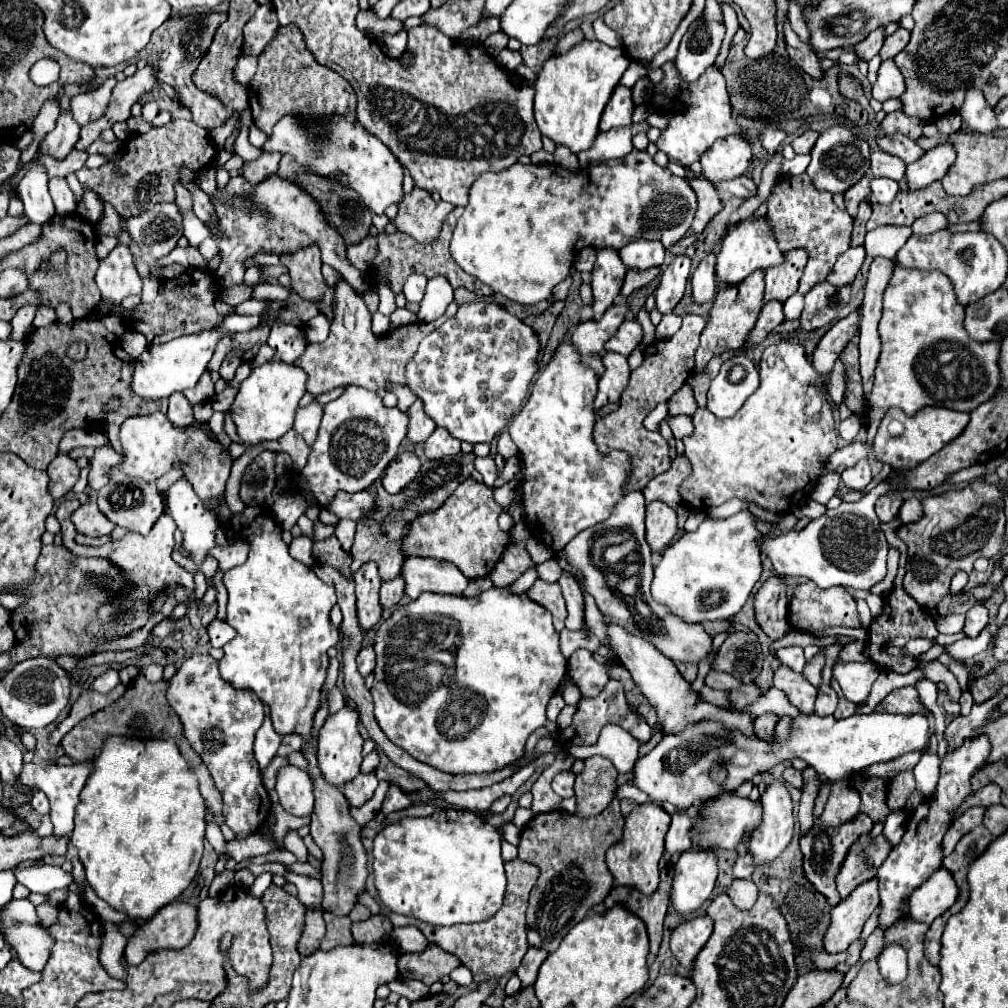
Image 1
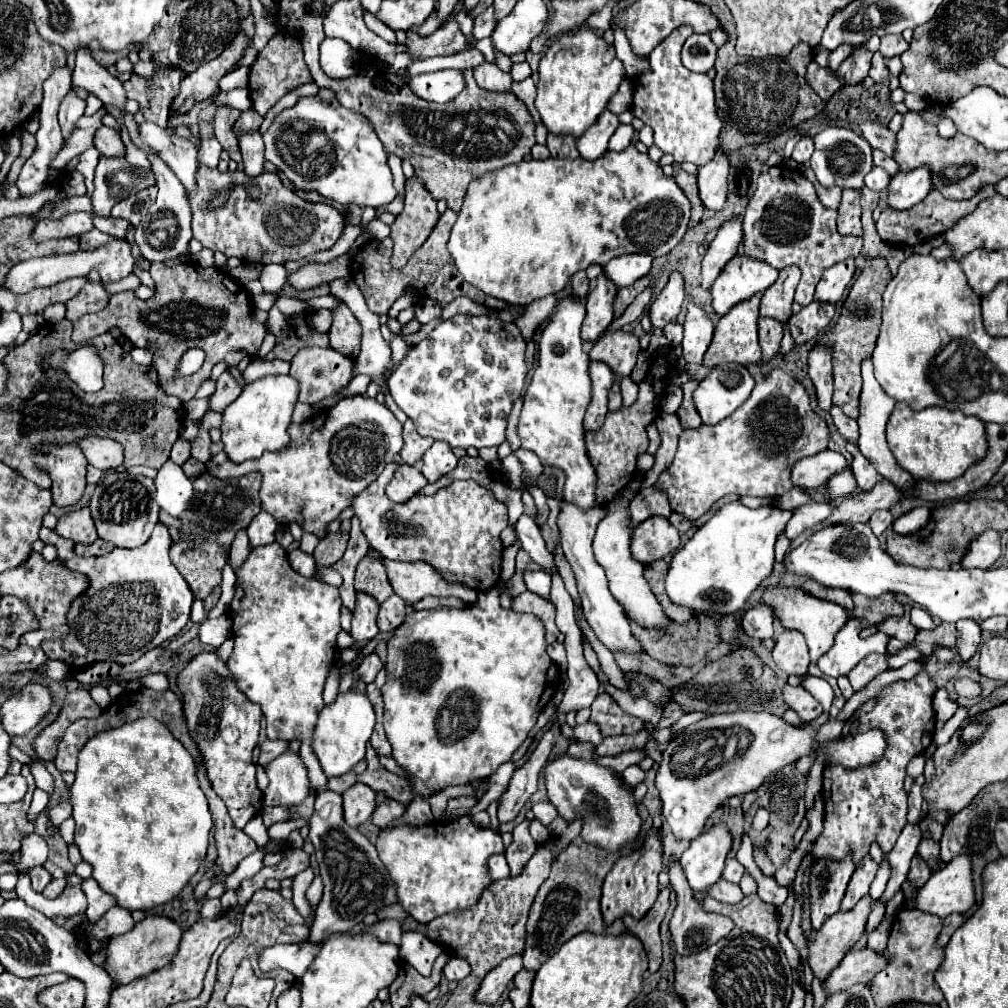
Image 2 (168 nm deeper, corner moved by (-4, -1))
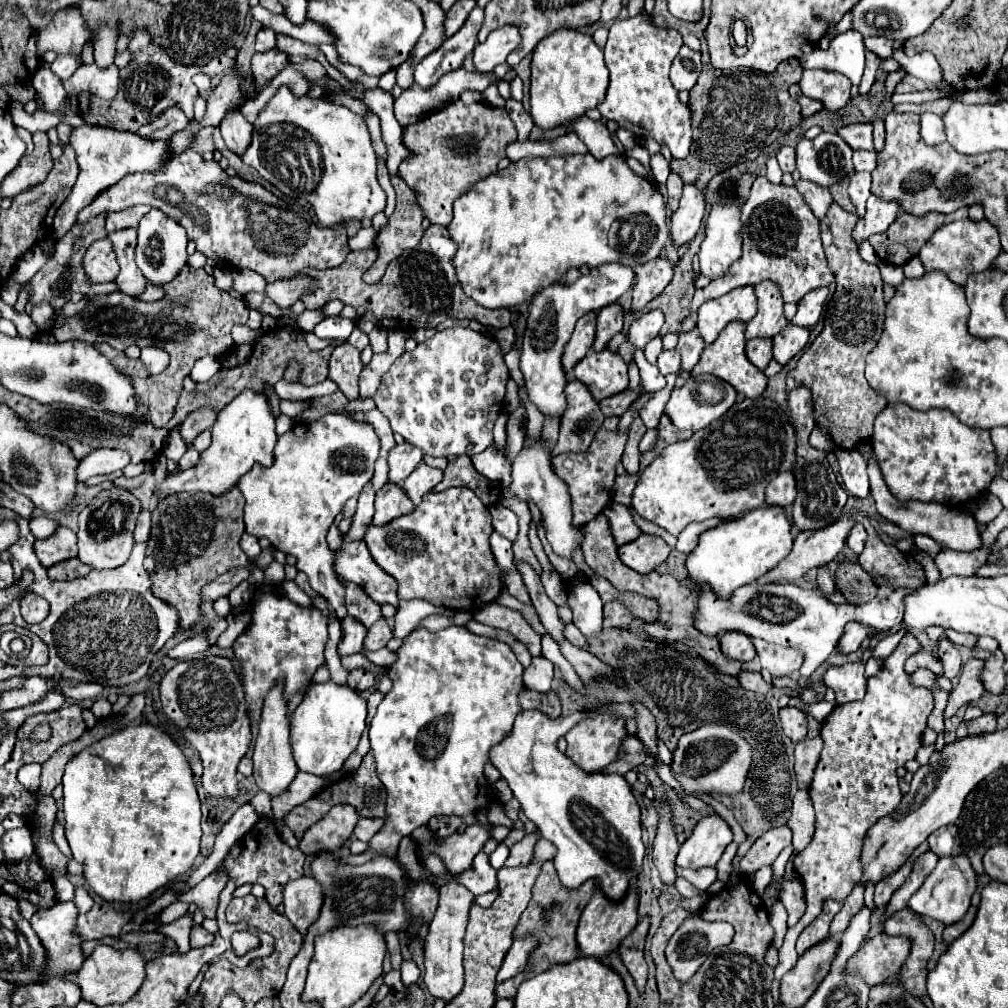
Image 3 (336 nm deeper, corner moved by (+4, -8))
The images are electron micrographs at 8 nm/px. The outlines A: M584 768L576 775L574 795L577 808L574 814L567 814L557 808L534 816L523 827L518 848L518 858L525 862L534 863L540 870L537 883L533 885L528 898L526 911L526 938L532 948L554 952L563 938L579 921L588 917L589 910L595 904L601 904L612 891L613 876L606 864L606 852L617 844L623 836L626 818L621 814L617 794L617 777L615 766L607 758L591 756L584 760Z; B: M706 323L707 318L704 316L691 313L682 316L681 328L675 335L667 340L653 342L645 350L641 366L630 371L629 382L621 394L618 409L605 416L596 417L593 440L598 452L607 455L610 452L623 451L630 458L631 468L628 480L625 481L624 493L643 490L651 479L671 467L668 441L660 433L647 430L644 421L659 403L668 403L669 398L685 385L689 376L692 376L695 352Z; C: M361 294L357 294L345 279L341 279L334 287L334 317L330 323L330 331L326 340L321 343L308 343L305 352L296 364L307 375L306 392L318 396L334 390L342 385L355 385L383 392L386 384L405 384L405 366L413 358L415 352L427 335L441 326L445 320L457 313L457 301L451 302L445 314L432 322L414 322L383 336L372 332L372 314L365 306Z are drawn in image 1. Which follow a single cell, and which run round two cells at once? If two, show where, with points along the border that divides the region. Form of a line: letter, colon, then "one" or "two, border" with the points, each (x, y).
A: two, border (614, 799), (594, 815), (573, 815)
B: one
C: one

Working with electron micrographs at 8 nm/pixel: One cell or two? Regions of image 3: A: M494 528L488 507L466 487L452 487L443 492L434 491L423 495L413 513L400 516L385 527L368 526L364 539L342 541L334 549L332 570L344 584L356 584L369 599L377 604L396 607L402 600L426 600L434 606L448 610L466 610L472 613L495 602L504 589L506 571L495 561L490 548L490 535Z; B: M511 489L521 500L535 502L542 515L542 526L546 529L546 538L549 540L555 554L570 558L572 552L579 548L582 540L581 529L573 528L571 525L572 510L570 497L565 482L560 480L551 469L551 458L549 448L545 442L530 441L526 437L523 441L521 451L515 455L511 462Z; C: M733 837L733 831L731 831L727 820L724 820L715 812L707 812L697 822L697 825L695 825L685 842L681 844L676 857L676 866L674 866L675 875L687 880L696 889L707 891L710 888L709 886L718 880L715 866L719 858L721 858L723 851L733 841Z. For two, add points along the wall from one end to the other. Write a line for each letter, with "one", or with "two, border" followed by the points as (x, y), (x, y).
A: two, border (364, 539), (363, 541), (372, 559), (395, 580), (396, 596), (400, 600)
B: one
C: two, border (676, 866), (691, 868), (714, 867)

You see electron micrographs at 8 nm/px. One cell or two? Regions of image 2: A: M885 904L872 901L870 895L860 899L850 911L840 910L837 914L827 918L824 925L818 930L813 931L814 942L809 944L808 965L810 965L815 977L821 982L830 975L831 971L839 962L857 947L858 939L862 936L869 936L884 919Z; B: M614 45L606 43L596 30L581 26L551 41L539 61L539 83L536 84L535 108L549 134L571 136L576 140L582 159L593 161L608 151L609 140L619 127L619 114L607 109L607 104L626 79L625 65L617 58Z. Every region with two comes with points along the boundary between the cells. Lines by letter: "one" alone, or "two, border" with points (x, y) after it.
A: two, border (874, 902), (866, 918), (864, 935)
B: two, border (606, 107), (595, 122), (576, 140)

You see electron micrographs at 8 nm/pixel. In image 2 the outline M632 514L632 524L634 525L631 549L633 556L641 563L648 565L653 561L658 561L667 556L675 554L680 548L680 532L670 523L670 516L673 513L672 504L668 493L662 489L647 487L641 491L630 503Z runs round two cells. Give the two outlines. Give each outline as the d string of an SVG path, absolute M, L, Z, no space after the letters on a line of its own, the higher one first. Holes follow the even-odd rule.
M647 487L641 491L630 503L632 524L639 525L654 515L670 518L673 513L668 493L662 489Z
M654 515L634 526L631 549L633 556L648 565L675 554L680 548L680 532L670 518Z

